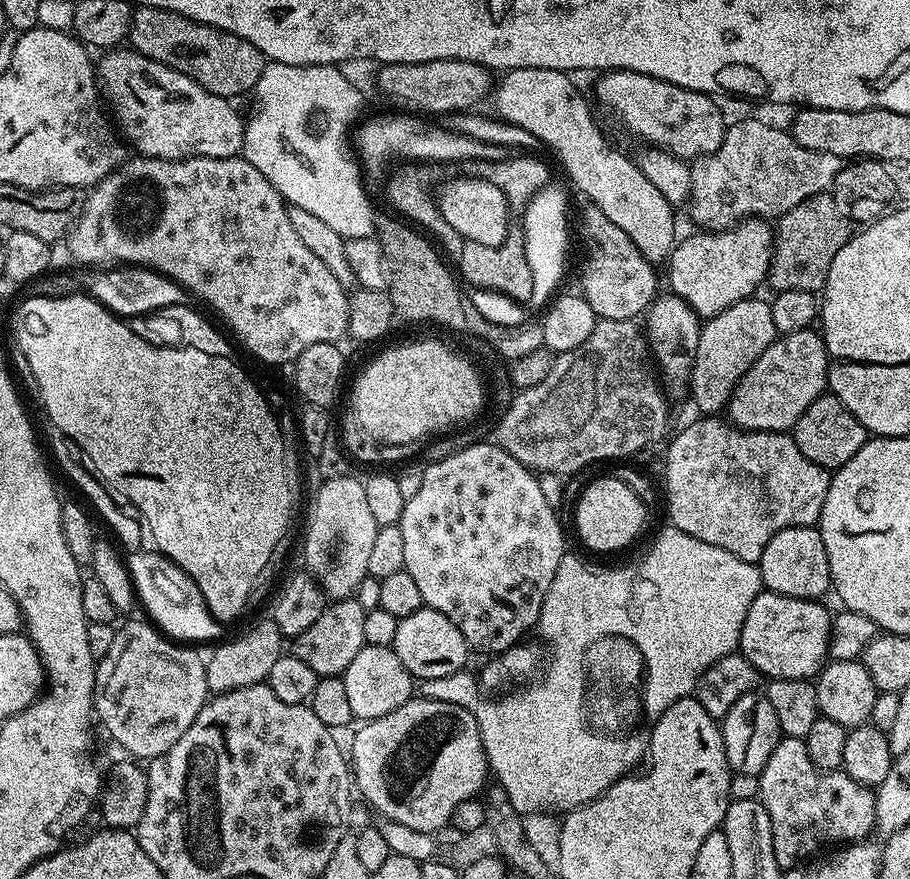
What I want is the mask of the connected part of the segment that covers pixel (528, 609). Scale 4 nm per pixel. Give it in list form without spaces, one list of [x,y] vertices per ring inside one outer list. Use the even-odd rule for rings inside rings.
[[[473,442],[469,448],[458,450],[458,454],[450,454],[450,458],[442,458],[438,462],[428,464],[422,474],[422,486],[418,486],[418,494],[414,498],[404,501],[402,518],[399,526],[402,530],[402,539],[406,549],[406,562],[404,571],[414,578],[418,585],[418,591],[422,594],[427,607],[438,610],[438,614],[446,614],[458,630],[462,630],[462,638],[466,638],[469,649],[480,652],[492,652],[488,654],[499,654],[521,643],[528,631],[535,629],[540,623],[540,611],[542,602],[550,590],[550,582],[554,582],[554,570],[558,570],[558,562],[566,555],[564,548],[564,532],[560,529],[560,520],[544,493],[544,488],[539,484],[537,473],[527,468],[518,458],[514,458],[508,451],[495,442],[480,444]]]

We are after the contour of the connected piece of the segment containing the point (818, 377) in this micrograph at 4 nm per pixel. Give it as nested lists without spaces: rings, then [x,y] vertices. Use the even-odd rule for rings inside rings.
[[[803,328],[783,333],[762,350],[762,358],[738,382],[728,399],[727,419],[748,432],[788,432],[806,414],[806,406],[825,395],[829,363],[828,348],[819,331]]]

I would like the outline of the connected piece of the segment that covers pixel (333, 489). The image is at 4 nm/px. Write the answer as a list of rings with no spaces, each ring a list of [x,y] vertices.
[[[349,474],[344,477],[324,480],[315,492],[314,499],[307,509],[307,530],[302,541],[304,547],[304,564],[307,574],[316,581],[317,586],[329,601],[347,600],[355,593],[359,584],[369,577],[368,567],[374,534],[377,524],[374,522],[374,513],[370,510],[370,501],[366,498],[363,479]]]

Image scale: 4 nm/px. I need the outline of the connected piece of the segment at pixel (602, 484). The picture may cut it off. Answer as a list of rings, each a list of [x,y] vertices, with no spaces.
[[[614,474],[592,480],[576,500],[576,532],[592,552],[620,552],[640,536],[644,528],[646,505]]]

